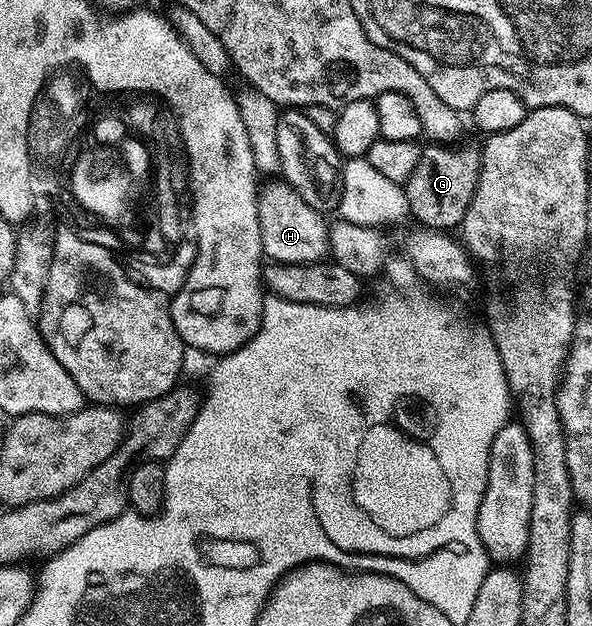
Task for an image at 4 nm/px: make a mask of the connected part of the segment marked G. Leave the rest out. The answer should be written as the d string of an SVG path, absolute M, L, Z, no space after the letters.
M429 145L422 150L419 165L411 172L411 177L403 184L409 214L415 220L437 233L460 228L467 209L473 200L477 188L477 178L481 172L480 150L465 147L462 151L453 151L449 145Z

